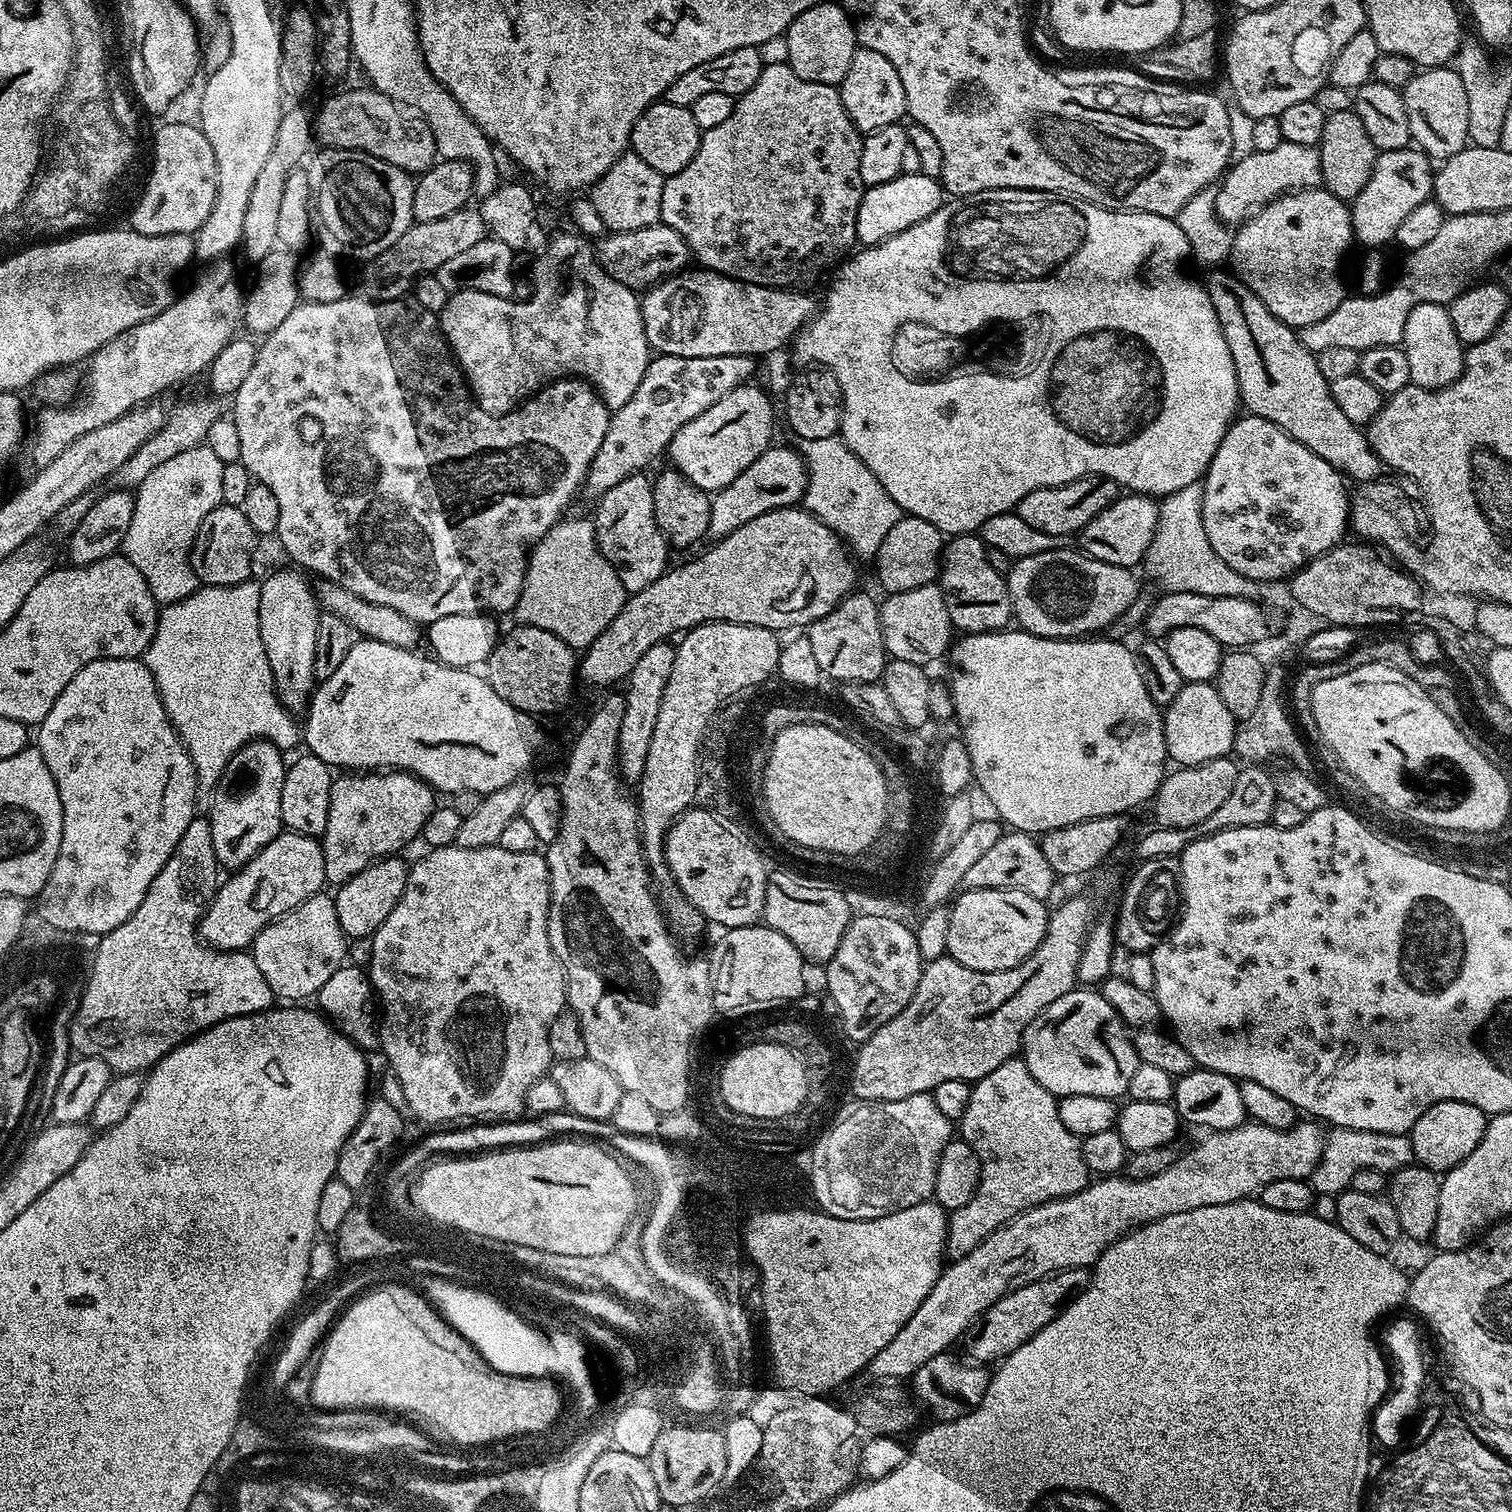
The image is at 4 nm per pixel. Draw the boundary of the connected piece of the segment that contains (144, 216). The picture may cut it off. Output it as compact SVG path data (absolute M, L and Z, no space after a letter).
M195 123L164 124L152 144L152 169L148 185L140 192L127 223L132 231L147 236L174 232L195 234L210 214L216 197L216 159L206 134Z

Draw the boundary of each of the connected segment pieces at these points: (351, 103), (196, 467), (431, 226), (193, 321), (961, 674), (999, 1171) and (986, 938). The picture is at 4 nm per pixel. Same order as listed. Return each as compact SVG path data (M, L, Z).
M371 87L332 96L314 116L314 136L329 148L353 148L390 162L409 174L423 174L437 159L436 143L428 124L419 115L405 110L396 101Z
M208 444L196 445L190 450L176 454L174 458L168 458L159 463L136 486L133 500L135 502L132 510L130 524L124 531L121 540L121 553L128 561L133 563L142 576L146 578L146 584L150 586L151 593L158 604L167 606L184 600L190 593L196 591L198 581L193 573L191 549L193 538L196 536L197 528L202 518L210 510L223 503L222 500L222 470L225 461Z
M465 206L446 214L446 218L434 218L434 222L416 222L382 254L372 257L363 265L364 273L360 276L363 295L369 300L398 300L407 297L413 291L414 282L421 276L434 274L442 262L470 250L474 242L482 242L489 229L483 220L479 207Z
M208 266L204 273L185 290L177 295L172 303L161 309L160 312L142 320L137 324L122 330L110 342L106 342L103 348L93 352L87 361L88 373L84 376L84 389L79 389L78 395L71 402L61 403L59 406L44 406L36 416L36 425L30 428L30 443L27 445L28 456L36 463L37 469L44 468L62 450L74 440L74 438L86 434L86 430L98 430L98 426L106 426L106 422L114 422L122 414L126 414L137 404L143 404L156 398L159 392L176 384L179 380L188 380L205 371L212 363L218 350L233 339L232 332L238 328L238 321L242 316L242 288L240 292L240 280L232 268L216 268L220 266Z
M1012 631L964 634L950 649L952 708L960 723L959 735L968 747L975 787L984 791L997 812L993 813L1009 829L1043 834L1090 818L1128 814L1139 804L1147 805L1166 775L1164 718L1146 694L1133 649L1107 638L1051 640Z
M1013 1058L1002 1062L998 1070L990 1070L986 1078L972 1084L970 1102L966 1102L966 1114L958 1121L958 1136L978 1154L980 1181L974 1198L966 1206L951 1209L948 1218L948 1233L944 1250L949 1261L961 1260L979 1246L994 1230L1007 1224L1019 1212L1045 1204L1051 1200L1061 1200L1064 1196L1078 1194L1090 1183L1090 1173L1082 1158L1081 1137L1070 1134L1058 1118L1058 1100L1042 1082L1030 1074L1023 1058Z
M987 888L964 890L951 901L947 955L970 970L997 972L1018 966L1042 942L1050 915L1045 901L1022 890Z

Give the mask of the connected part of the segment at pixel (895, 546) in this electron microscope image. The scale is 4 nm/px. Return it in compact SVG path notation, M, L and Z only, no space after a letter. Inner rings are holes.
M902 516L886 534L874 560L883 591L892 595L935 583L942 567L943 549L944 534L936 526L917 516Z

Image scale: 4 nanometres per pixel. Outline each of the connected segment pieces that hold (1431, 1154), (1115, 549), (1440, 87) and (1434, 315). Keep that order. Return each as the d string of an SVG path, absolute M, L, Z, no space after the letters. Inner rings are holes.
M1447 1100L1430 1106L1414 1122L1410 1133L1415 1163L1437 1174L1449 1172L1458 1162L1470 1158L1474 1146L1482 1142L1488 1121L1489 1117L1478 1106L1470 1106L1470 1102Z
M1124 494L1111 501L1096 517L1078 533L1079 547L1084 555L1110 566L1122 566L1132 570L1143 561L1149 540L1156 528L1159 503L1153 497L1143 494Z
M1455 67L1426 68L1417 71L1402 89L1406 122L1411 143L1425 156L1443 162L1469 147L1469 103L1462 78Z
M1419 304L1410 310L1410 318L1406 318L1406 330L1402 347L1406 354L1406 362L1410 364L1410 381L1420 388L1445 388L1452 384L1464 372L1465 345L1460 343L1458 334L1454 334L1454 326L1450 322L1450 314L1443 304Z

